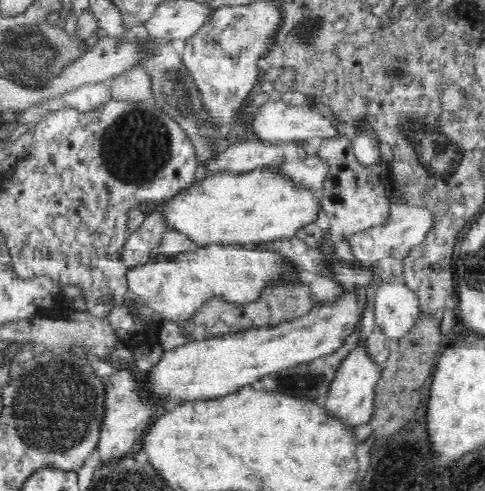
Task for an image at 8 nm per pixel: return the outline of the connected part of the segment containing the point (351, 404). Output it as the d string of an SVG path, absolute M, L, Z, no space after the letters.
M368 308L364 310L364 317L360 322L360 334L356 346L349 350L344 360L341 360L340 366L336 371L334 380L330 384L328 400L326 400L326 410L336 416L343 418L350 425L359 426L368 423L370 416L374 414L374 404L376 404L376 384L380 380L383 365L374 361L368 354L368 336L374 332L376 317L374 310Z

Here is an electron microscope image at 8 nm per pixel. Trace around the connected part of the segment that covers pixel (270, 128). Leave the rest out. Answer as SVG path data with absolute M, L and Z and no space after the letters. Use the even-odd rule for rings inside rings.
M264 105L256 108L256 116L254 116L254 126L252 132L256 134L259 140L268 142L276 141L295 141L304 142L311 140L328 140L328 138L340 138L342 134L338 132L338 126L334 122L332 115L325 109L317 108L264 108Z

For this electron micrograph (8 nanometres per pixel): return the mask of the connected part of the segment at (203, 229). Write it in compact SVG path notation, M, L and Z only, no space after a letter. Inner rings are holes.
M276 151L275 161L272 165L256 167L245 173L231 173L222 171L202 180L200 184L190 185L182 190L176 197L166 200L158 207L142 207L146 215L153 210L161 210L167 217L169 227L190 238L195 247L204 247L214 244L274 244L274 242L292 240L296 232L304 229L308 224L320 221L321 208L320 195L314 189L296 185L292 177L284 173L280 165L284 162L281 152Z

